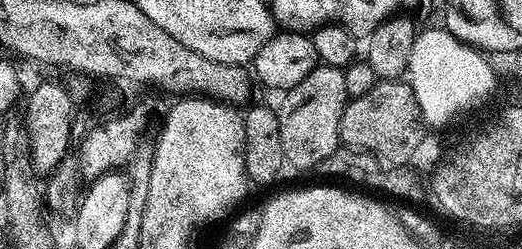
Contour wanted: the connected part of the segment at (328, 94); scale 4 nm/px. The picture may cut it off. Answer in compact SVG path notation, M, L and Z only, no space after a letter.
M318 64L307 78L303 79L303 83L288 90L284 97L285 103L281 106L278 117L286 164L290 168L293 166L303 171L316 170L319 163L341 145L339 123L350 98L345 72L330 65Z

